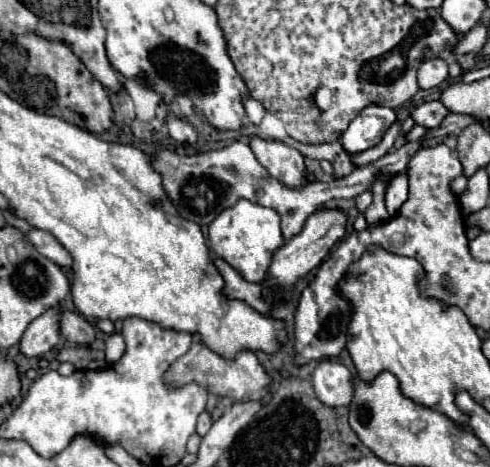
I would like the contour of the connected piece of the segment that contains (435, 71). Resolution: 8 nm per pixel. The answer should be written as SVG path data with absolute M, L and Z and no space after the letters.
M441 58L423 62L417 70L417 78L419 78L419 88L437 88L447 80L449 72L447 72L447 62Z

